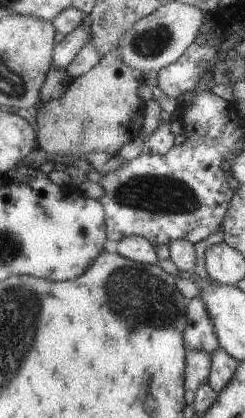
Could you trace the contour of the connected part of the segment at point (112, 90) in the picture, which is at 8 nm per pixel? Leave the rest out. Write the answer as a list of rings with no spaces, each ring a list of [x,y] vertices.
[[[118,49],[102,55],[86,73],[71,78],[60,98],[44,103],[38,111],[33,113],[36,121],[37,148],[44,150],[47,155],[104,152],[104,154],[116,156],[123,144],[130,142],[139,134],[144,102],[137,97],[136,91],[141,83],[142,73],[127,67],[123,63]]]

